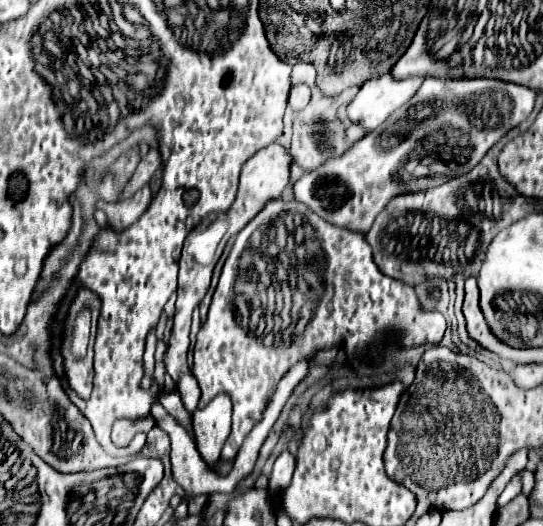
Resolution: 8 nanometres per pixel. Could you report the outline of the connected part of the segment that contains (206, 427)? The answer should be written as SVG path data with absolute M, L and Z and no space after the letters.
M219 393L205 409L193 413L193 433L199 455L210 469L220 458L221 450L231 431L231 399Z

